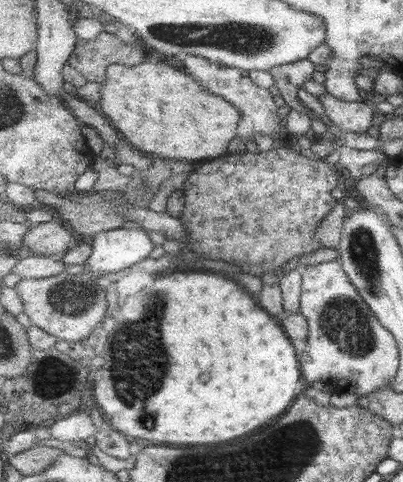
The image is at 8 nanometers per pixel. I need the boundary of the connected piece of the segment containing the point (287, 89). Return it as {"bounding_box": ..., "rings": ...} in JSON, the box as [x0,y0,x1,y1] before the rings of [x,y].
{"bounding_box":[271,59,316,119],"rings":[[[308,59],[298,61],[297,63],[280,65],[271,70],[274,80],[276,80],[276,87],[281,92],[286,105],[291,111],[301,112],[304,115],[311,115],[312,119],[315,116],[310,112],[310,109],[300,101],[298,91],[303,89],[303,86],[312,81],[312,73],[316,71],[316,65],[310,63]]]}

